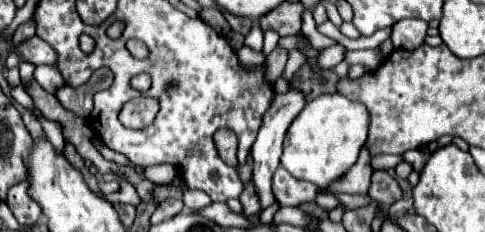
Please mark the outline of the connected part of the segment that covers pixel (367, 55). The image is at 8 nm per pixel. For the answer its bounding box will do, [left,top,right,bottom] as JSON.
[345,49,381,71]

